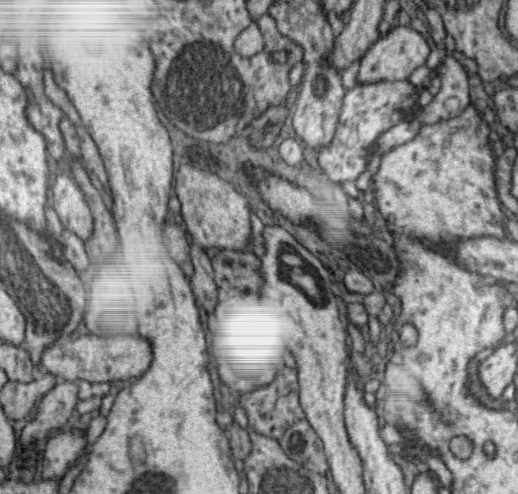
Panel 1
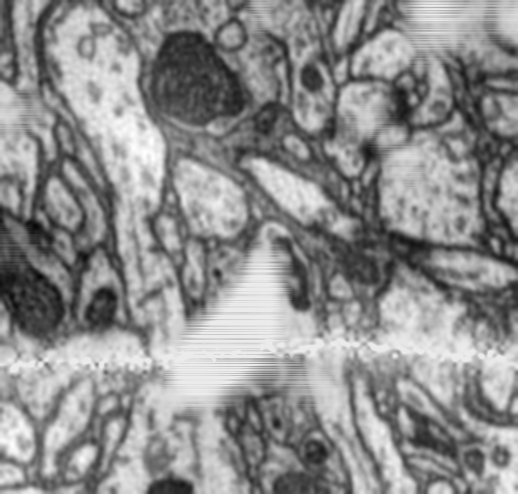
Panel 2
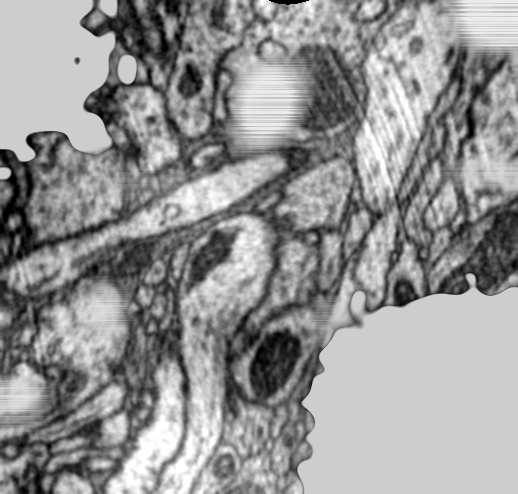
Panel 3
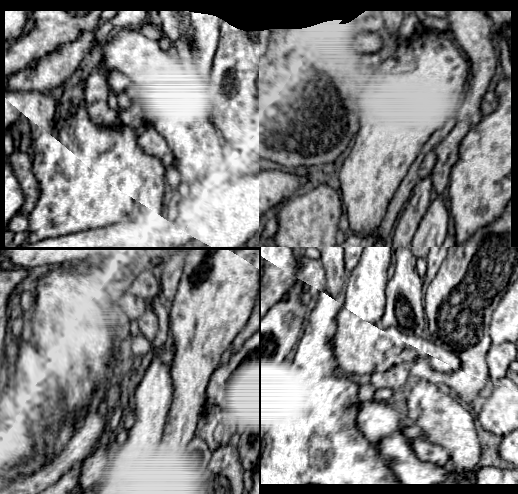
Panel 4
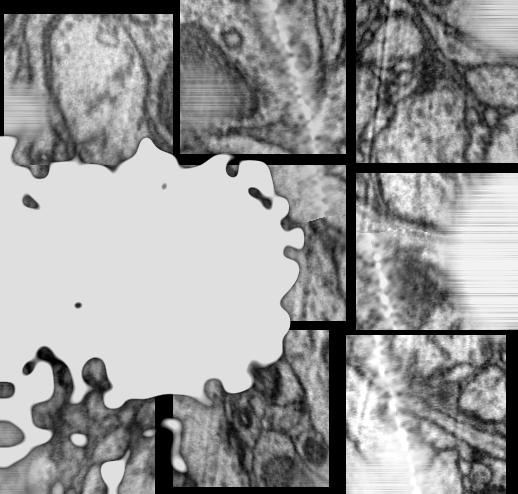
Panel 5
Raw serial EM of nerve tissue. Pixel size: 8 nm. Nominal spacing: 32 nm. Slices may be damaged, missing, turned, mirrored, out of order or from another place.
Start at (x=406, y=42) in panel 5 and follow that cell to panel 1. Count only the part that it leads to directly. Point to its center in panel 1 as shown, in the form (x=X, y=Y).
(x=401, y=53)

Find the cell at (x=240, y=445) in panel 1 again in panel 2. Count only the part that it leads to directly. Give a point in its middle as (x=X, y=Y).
(x=253, y=444)

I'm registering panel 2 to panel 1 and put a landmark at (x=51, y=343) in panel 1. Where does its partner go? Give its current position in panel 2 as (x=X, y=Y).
(x=41, y=341)

